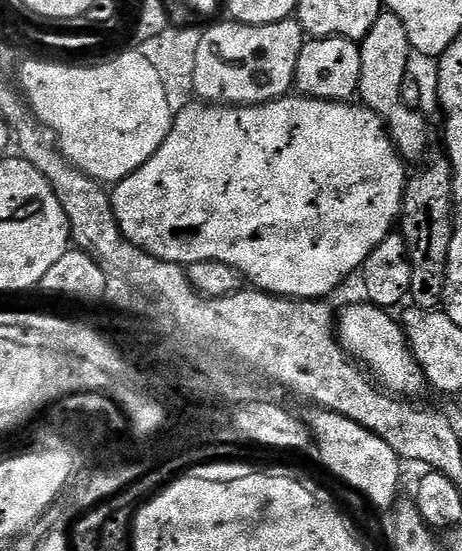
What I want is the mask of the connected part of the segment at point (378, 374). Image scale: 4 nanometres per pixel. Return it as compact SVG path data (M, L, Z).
M369 302L362 304L350 304L343 312L339 311L336 316L336 335L338 343L347 356L353 358L359 365L368 369L379 388L399 397L418 398L422 391L427 391L428 385L421 366L414 360L414 356L407 344L406 333L397 319L394 320L385 308L376 308Z

